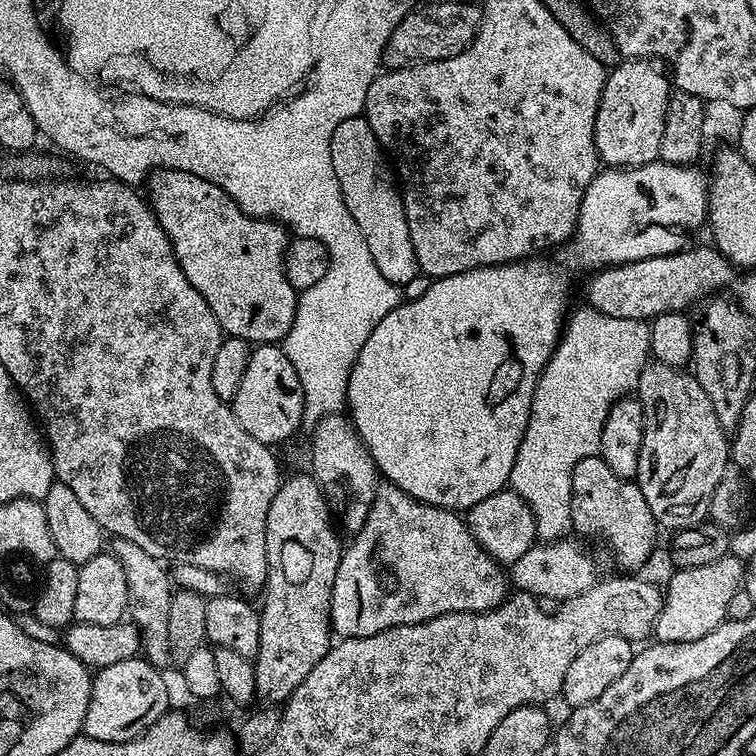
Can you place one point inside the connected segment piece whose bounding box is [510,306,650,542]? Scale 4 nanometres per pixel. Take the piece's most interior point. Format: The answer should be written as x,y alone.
599,360

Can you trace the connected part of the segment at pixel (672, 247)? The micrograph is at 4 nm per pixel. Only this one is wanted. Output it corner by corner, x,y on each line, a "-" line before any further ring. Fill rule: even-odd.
655,162
646,165
638,165
634,168
605,167
603,170
597,171
595,178
590,182
590,186
582,198
582,206
578,214
574,239
570,244
573,254
576,255
577,262
580,264
589,264
589,269
599,270
605,266
629,264
630,262
638,262
642,258
669,256
671,252
681,251
681,249
691,241
688,239
691,238
692,232
698,231
700,227
703,229
708,219
708,186
710,180
705,173
703,176
698,169
699,167
689,166
687,164

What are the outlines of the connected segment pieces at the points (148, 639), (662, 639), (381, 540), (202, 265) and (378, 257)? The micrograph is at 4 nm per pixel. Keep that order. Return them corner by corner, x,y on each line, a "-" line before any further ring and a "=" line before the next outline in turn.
116,538
111,541
111,544
112,555
118,558
118,562
122,562
122,570
126,570
130,620
140,629
143,659
151,662
155,668
163,669
164,663
169,663
172,655
168,633
168,611
174,585
169,569
156,557
146,554
142,546
134,546
134,542
=
735,554
718,558
710,566
694,566
673,571
668,580
668,588
663,589
662,610
656,619
654,636
661,644
694,642
710,634
728,619
730,598
741,591
744,582
745,561
=
384,482
377,487
366,522
349,540
340,554
330,598
330,620
337,637
366,638
387,628
426,622
451,612
488,612
509,595
505,569
482,550
463,515
430,506
393,484
=
159,167
149,175
146,181
147,188
146,199
152,209
152,213
156,215
158,222
162,226
162,230
170,238
172,249
182,266
182,270
186,274
186,278
194,286
194,290
198,290
198,294
202,294
202,298
206,298
210,310
214,310
214,318
218,318
221,333
242,338
253,346
274,344
283,341
284,336
290,330
290,326
296,317
296,302
298,299
296,288
290,286
290,282
284,273
284,251
288,249
290,239
285,225
277,224
275,220
260,220
257,216
246,214
234,202
234,198
230,198
230,194
226,194
226,190
222,190
222,186
214,186
214,182
206,182
206,178
198,178
198,174
190,174
189,172
174,170
173,168
=
363,115
346,118
346,122
334,130
330,158
334,162
334,174
338,174
338,186
342,190
346,210
350,210
350,218
358,222
358,230
362,230
362,238
366,238
374,266
378,266
386,282
407,286
414,277
421,275
421,270
418,258
414,258
414,242
410,242
404,198
378,138

